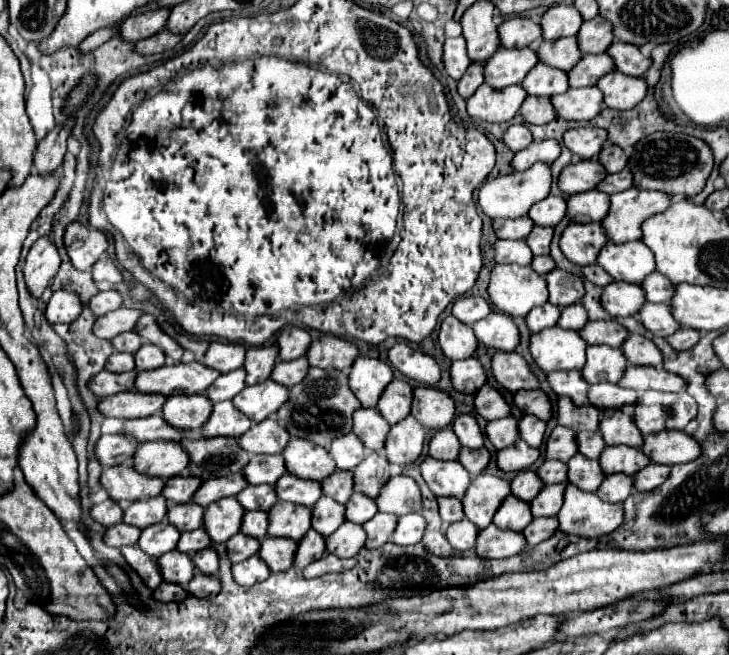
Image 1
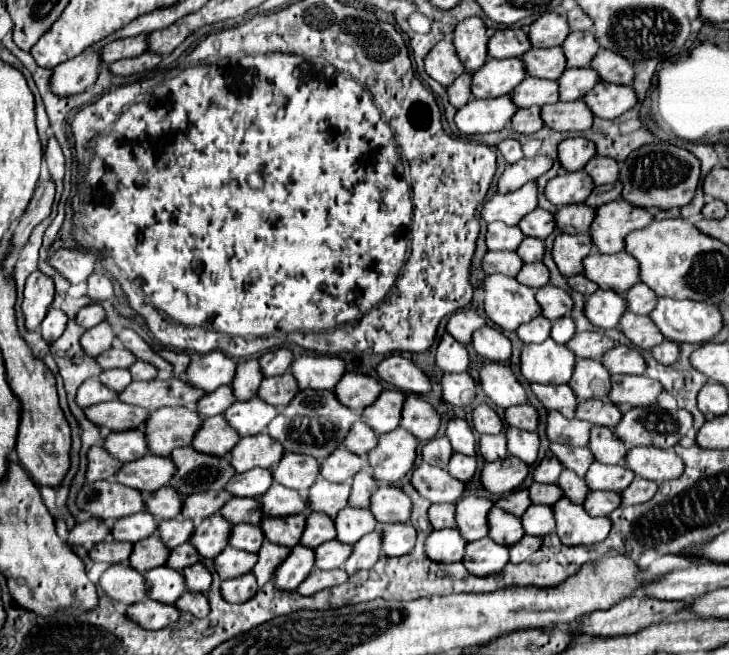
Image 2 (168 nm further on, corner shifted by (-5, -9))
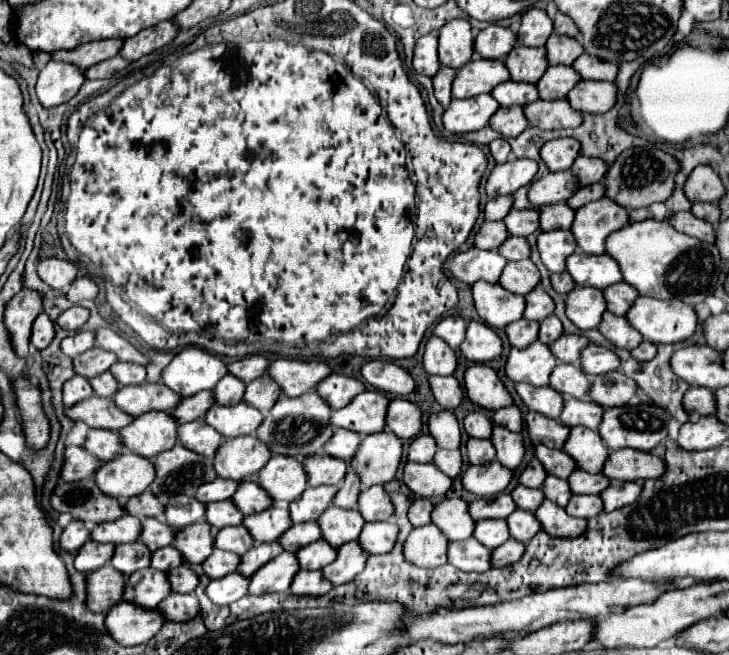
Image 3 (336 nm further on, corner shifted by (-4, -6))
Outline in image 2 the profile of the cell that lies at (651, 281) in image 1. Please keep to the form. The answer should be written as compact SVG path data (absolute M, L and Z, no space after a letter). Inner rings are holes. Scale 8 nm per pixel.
M644 283L632 285L632 289L624 293L624 299L628 311L636 315L648 315L656 305L656 293L650 287L644 287Z

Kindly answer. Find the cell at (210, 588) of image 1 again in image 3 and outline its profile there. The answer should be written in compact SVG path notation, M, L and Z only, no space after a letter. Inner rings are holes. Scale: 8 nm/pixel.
M171 594L159 604L159 610L173 622L189 622L199 616L201 608L195 594Z

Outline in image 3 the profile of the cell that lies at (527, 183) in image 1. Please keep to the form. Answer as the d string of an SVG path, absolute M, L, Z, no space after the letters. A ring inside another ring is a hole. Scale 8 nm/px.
M499 196L487 202L485 206L485 220L503 220L509 210L513 208L513 196Z

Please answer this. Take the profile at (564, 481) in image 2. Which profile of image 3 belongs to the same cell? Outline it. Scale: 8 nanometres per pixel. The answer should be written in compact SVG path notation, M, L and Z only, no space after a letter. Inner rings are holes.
M547 476L547 480L543 482L543 492L545 492L547 500L551 500L551 502L563 506L563 508L567 506L569 498L573 496L569 482L567 480L561 480L557 476Z

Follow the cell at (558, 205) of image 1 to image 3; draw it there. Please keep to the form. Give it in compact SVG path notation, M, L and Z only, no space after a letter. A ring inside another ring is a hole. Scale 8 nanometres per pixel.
M529 208L529 210L511 210L505 220L509 228L509 234L513 236L529 236L539 228L539 210Z

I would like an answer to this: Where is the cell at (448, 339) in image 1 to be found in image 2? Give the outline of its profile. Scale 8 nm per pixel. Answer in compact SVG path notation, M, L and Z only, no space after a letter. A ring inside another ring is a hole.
M444 333L436 347L436 367L444 373L462 373L468 369L468 351L452 335Z

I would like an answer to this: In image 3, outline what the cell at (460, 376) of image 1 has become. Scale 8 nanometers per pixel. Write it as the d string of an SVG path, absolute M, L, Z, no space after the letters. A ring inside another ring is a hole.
M431 376L429 384L435 400L447 410L455 410L463 402L463 388L455 376Z

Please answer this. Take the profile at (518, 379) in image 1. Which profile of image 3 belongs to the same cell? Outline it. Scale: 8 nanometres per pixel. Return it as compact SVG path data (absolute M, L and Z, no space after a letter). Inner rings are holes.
M487 364L469 366L465 372L463 386L465 386L467 396L475 404L479 404L487 410L499 410L499 408L513 404L513 398L507 392L505 384L497 376L497 372Z

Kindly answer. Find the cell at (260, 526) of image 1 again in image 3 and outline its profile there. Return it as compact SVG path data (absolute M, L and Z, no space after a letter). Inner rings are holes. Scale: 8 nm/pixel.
M227 526L227 528L219 530L217 536L215 536L215 546L217 548L235 552L239 556L249 552L253 548L253 544L255 544L255 540L251 538L251 534L247 532L245 526Z

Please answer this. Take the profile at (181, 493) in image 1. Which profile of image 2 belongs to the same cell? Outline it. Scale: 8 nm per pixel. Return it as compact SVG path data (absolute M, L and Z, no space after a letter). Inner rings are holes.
M164 485L160 487L160 491L152 491L146 501L146 511L154 515L156 521L164 521L164 519L174 519L180 515L182 509L182 497L180 493L176 493L172 487Z

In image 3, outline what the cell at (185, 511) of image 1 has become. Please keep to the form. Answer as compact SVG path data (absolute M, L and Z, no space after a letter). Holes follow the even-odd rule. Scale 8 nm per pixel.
M143 518L143 536L139 540L147 544L149 550L157 550L173 544L175 530L167 522L161 522L157 518Z

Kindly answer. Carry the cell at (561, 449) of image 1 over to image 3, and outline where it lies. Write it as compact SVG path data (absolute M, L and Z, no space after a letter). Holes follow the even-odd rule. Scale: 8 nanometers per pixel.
M533 458L529 466L523 470L523 474L519 476L519 484L527 488L541 488L545 478L547 478L547 470L543 468L543 464L537 458Z

